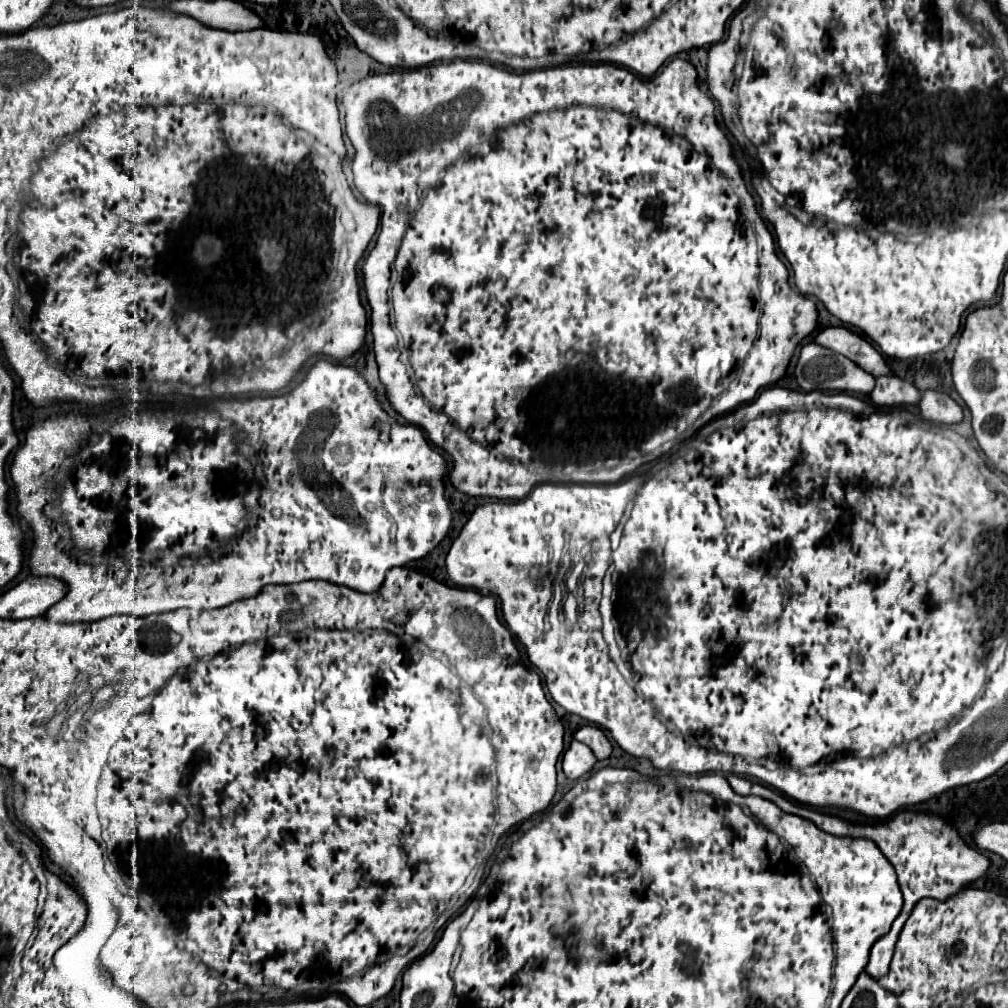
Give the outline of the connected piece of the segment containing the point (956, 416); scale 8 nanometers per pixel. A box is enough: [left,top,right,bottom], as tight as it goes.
[919,390,963,424]

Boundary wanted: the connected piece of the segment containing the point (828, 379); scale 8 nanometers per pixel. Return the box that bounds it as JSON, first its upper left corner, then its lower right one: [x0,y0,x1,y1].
[795,344,875,394]

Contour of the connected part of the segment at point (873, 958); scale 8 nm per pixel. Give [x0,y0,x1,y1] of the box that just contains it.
[727,774,991,980]

